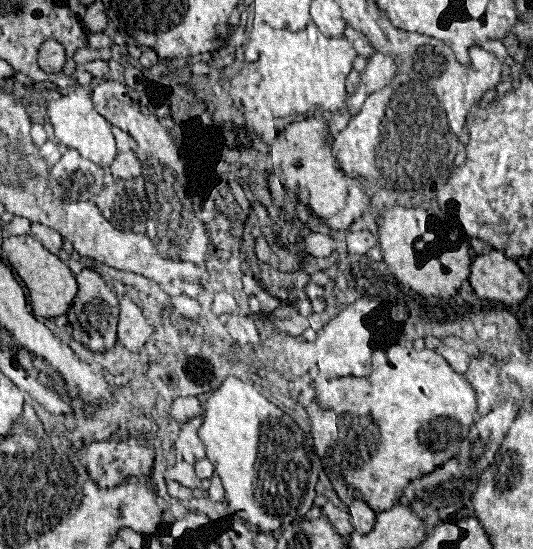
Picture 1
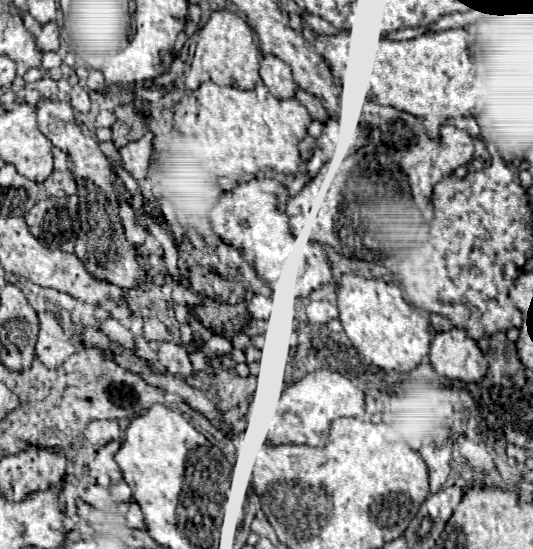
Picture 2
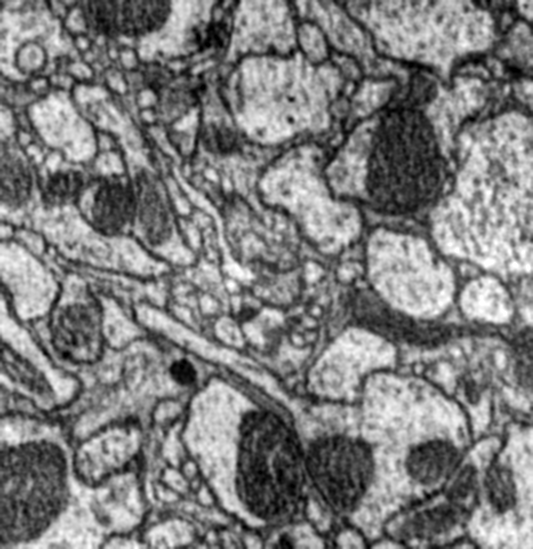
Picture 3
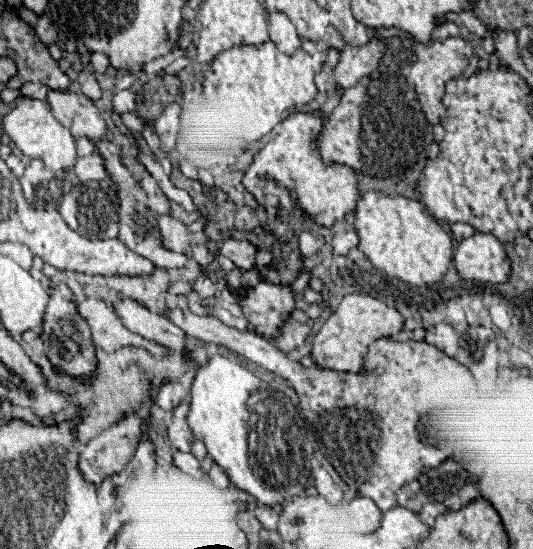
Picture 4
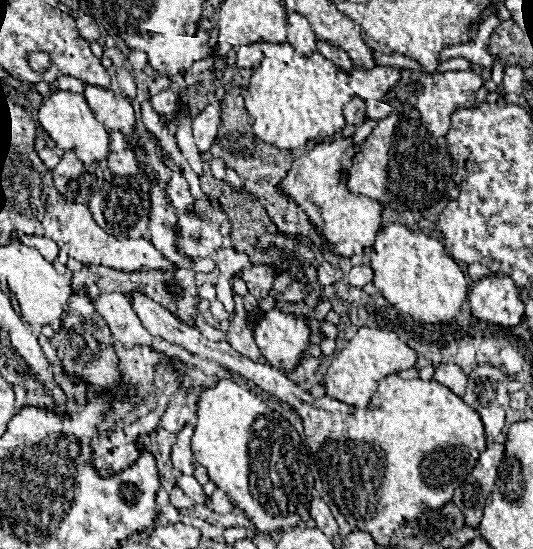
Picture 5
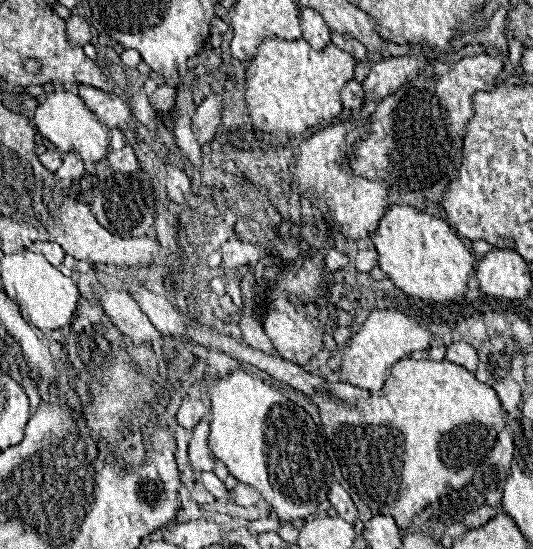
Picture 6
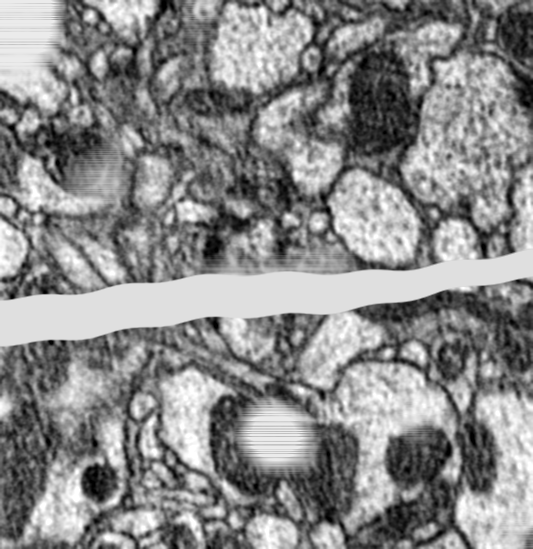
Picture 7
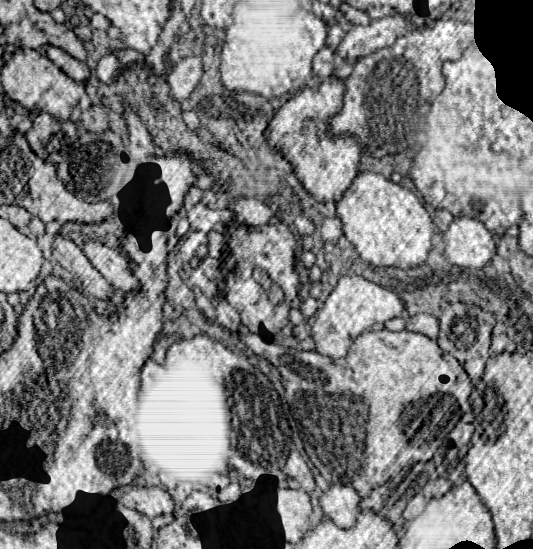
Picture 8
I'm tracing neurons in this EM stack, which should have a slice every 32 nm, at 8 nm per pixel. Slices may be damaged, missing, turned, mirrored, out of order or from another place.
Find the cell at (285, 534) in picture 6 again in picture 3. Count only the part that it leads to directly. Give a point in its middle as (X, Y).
(253, 542)

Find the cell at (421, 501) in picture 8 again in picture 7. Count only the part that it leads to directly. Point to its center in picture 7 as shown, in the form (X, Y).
(404, 548)

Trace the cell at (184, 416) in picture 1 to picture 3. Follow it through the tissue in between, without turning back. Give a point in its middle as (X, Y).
(167, 412)

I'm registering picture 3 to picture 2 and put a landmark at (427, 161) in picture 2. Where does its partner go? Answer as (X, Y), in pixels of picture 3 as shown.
(446, 111)

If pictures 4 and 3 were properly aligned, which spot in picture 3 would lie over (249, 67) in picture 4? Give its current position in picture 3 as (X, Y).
(276, 72)

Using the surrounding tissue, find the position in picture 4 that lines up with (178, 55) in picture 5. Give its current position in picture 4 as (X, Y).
(139, 53)

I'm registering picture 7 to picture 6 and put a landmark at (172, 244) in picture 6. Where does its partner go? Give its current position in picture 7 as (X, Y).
(126, 201)

